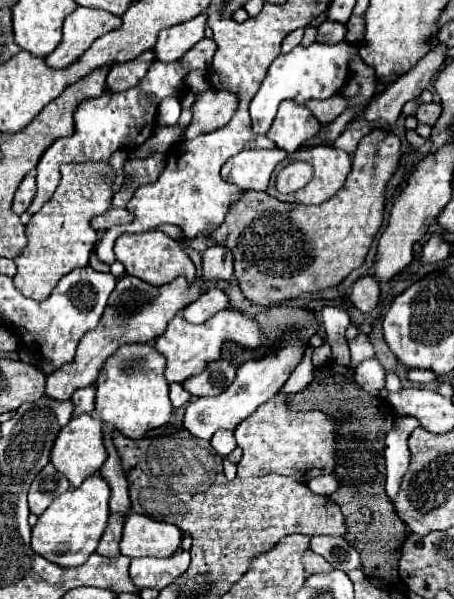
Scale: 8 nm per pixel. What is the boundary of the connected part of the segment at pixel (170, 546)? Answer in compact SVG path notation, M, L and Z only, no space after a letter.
M130 513L124 521L120 551L128 557L170 557L178 551L180 539L176 525Z

